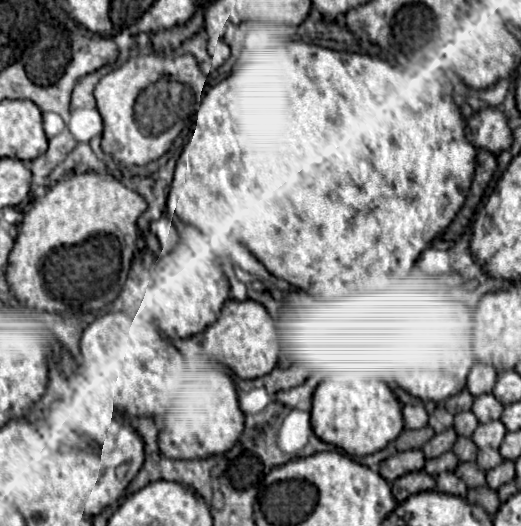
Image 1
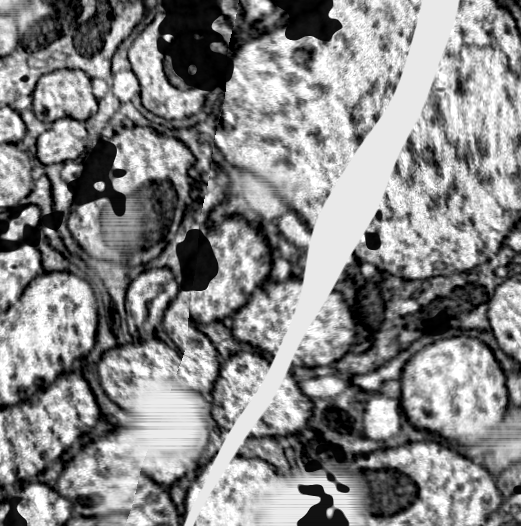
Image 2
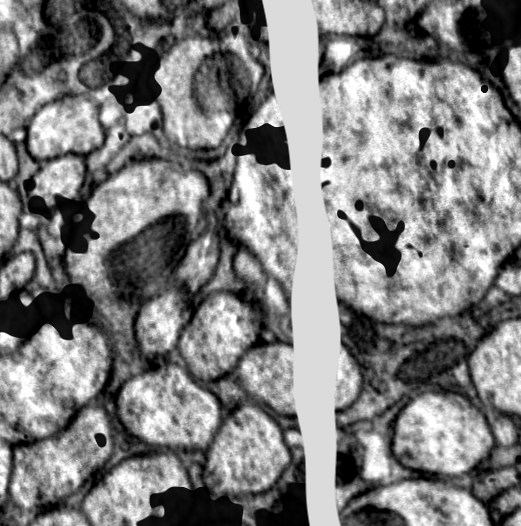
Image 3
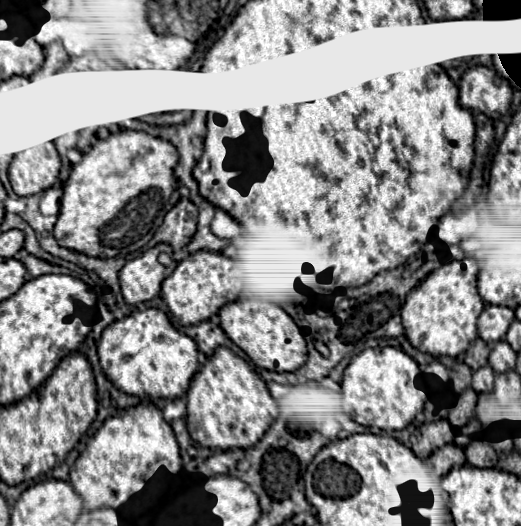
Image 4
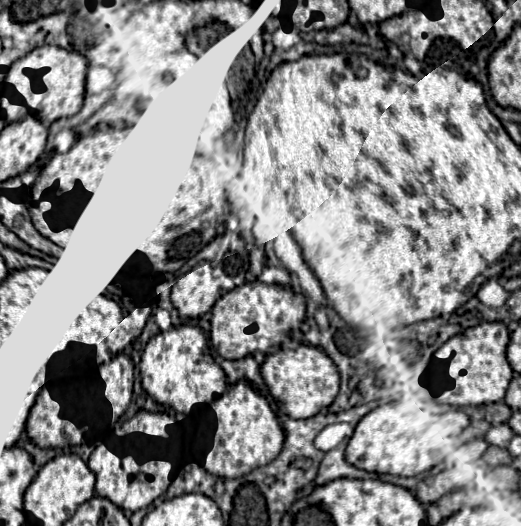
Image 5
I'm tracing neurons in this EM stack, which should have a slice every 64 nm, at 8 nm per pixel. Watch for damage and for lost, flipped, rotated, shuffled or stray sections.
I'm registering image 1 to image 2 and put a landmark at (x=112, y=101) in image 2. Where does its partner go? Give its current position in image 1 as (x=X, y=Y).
(x=67, y=140)

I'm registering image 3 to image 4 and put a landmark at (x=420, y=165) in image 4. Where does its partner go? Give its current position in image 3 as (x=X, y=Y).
(x=484, y=207)

